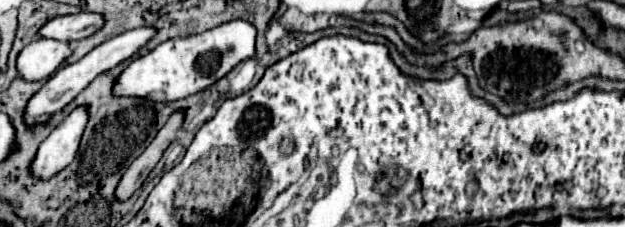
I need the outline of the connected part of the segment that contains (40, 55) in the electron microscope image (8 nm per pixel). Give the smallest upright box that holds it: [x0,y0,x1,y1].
[17,38,71,82]

